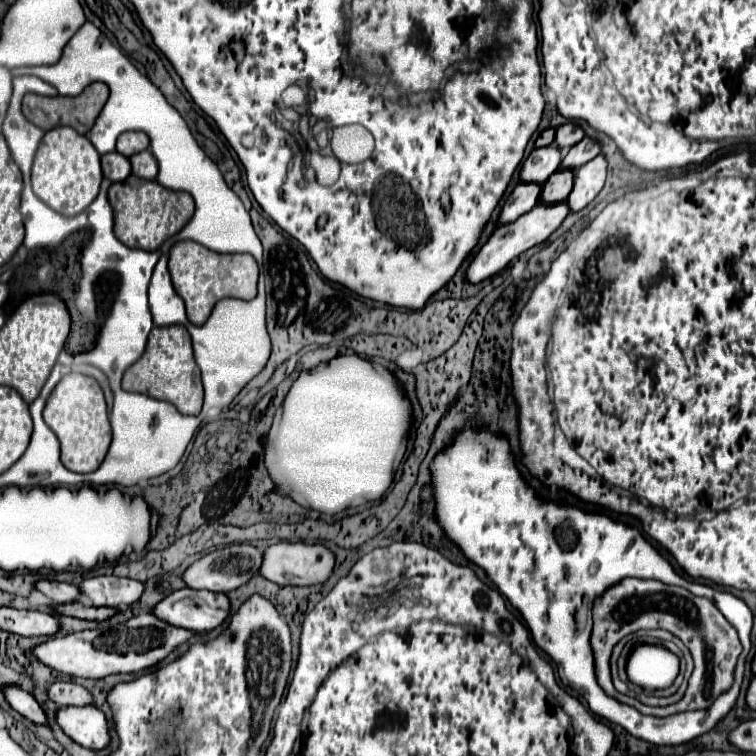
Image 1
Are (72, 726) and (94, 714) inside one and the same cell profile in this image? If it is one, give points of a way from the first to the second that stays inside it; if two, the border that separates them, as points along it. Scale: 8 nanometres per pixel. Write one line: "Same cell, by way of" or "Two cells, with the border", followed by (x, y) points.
Same cell, by way of (73, 723)

